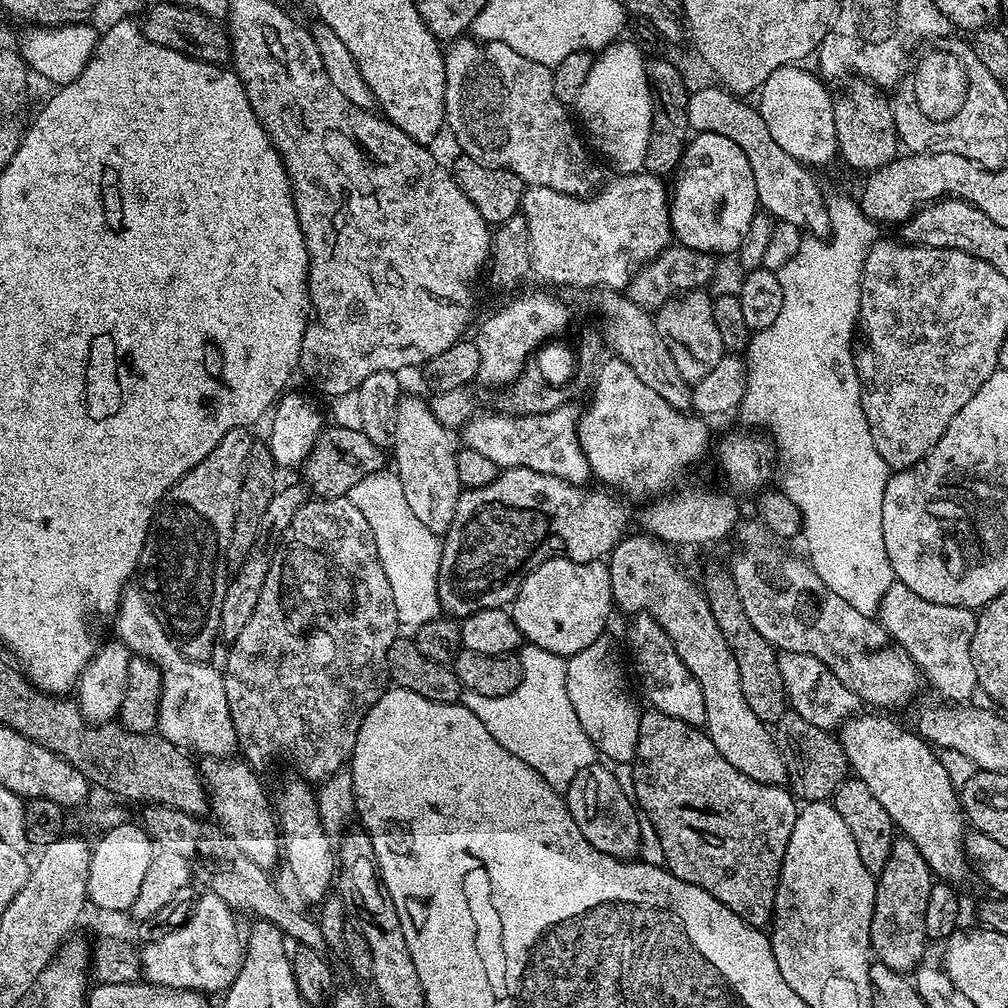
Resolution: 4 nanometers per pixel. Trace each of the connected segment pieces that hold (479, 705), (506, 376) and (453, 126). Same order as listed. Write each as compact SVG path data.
M529 643L519 649L518 655L522 682L518 682L513 692L498 698L464 692L462 703L490 730L498 746L506 746L514 758L522 758L526 766L538 770L555 792L567 793L574 774L598 760L596 747L586 738L586 730L582 730L582 722L578 722L578 714L574 714L574 706L570 706L570 694L566 694L567 659Z
M528 292L517 300L497 310L479 324L474 332L480 361L478 380L484 384L515 385L524 370L524 363L543 344L555 341L568 328L572 316L568 308L556 296L546 292Z
M457 38L447 45L444 52L444 69L446 128L452 131L463 155L482 164L491 164L493 168L510 170L518 174L525 185L546 186L562 194L584 198L601 187L600 172L588 161L589 149L577 125L568 121L569 109L554 94L551 68L522 58L518 50L510 50L510 46L497 40L484 43L475 38Z

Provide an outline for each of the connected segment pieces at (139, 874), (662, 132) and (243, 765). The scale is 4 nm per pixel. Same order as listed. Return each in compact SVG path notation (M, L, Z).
M128 821L105 831L93 845L90 874L87 878L88 899L94 905L118 912L129 911L142 886L143 875L153 858L154 845L148 832L139 824Z
M645 59L648 84L652 88L652 125L650 126L650 142L646 146L646 162L643 171L651 172L661 178L675 173L684 157L684 149L688 147L690 129L688 126L688 97L690 91L684 83L682 74L671 59Z
M208 758L203 762L202 775L215 823L226 835L234 838L234 843L243 850L246 858L258 862L258 866L266 870L275 869L282 856L278 817L263 782L256 777L259 775L251 764L240 758Z

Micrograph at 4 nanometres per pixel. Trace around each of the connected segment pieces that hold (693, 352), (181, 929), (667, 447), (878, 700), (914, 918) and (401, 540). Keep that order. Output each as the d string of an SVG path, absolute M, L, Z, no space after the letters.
M704 290L683 292L681 296L666 301L654 316L656 329L670 350L670 358L674 358L674 366L678 366L682 378L690 382L706 378L706 374L710 374L726 354L718 326L714 326L713 297L706 293Z
M205 891L191 905L188 919L172 928L157 940L147 941L140 952L140 967L142 976L147 983L160 984L163 988L185 988L191 992L209 994L208 992L223 993L238 978L240 967L244 961L246 951L245 941L242 939L242 928L236 925L237 913L233 912L222 898L218 898L213 892Z
M605 359L590 393L592 401L588 409L578 416L576 437L601 485L617 493L625 492L620 493L625 497L648 500L662 495L680 472L703 458L708 448L708 428L704 425L707 423L699 415L674 410L666 398L658 398L626 362Z
M760 522L754 524L741 523L735 529L734 541L736 540L737 556L733 558L730 571L734 578L734 586L738 586L738 598L742 598L742 610L746 610L746 618L750 618L750 626L754 626L754 630L758 630L758 634L762 634L762 638L766 638L766 642L770 642L773 648L780 652L793 652L794 654L810 654L814 658L818 658L818 662L822 662L822 666L826 666L834 674L834 678L838 678L838 682L842 682L842 686L847 686L849 690L854 690L854 694L865 705L873 704L876 710L892 710L888 708L900 708L903 704L908 704L912 700L912 695L919 690L922 685L922 673L917 668L915 662L905 654L901 648L895 643L890 642L890 637L884 627L881 626L879 619L863 616L858 614L858 610L854 610L854 606L850 606L850 602L842 602L842 598L838 598L838 594L834 594L834 590L830 590L830 586L826 586L826 582L822 582L822 578L818 578L818 574L814 571L807 559L796 556L787 556L782 549L779 548L777 541L773 535L767 531Z
M903 838L893 839L890 858L876 876L874 914L870 922L871 955L890 970L911 973L924 959L926 932L926 904L929 901L934 877L926 858L918 854L918 846Z
M381 470L362 478L350 489L347 498L358 506L358 510L362 510L366 522L370 522L370 530L374 530L378 558L382 562L382 570L386 570L386 578L394 594L394 610L401 625L409 624L409 629L415 630L426 622L441 619L438 570L442 540L415 518L396 472Z

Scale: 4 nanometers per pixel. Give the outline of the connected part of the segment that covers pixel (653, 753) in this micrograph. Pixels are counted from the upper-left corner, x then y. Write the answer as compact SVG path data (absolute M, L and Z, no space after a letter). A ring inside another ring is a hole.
M655 710L641 711L638 750L630 771L635 803L643 819L649 820L654 830L658 830L668 871L679 880L709 892L750 926L763 929L771 921L776 906L782 858L790 834L794 834L798 801L791 791L779 784L763 784L746 778L746 774L734 770L734 766L718 754L718 746L714 746L703 727Z

